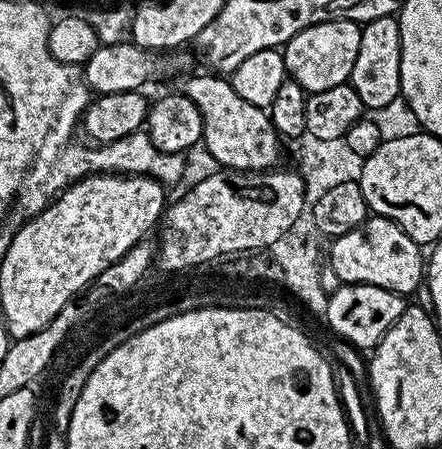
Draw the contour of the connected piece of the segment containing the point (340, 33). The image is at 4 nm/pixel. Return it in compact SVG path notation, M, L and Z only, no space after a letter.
M328 21L307 27L299 31L283 46L285 54L286 74L305 89L306 94L327 91L327 87L339 87L346 84L351 75L351 67L355 67L355 55L359 55L359 39L361 38L361 25L356 21Z

